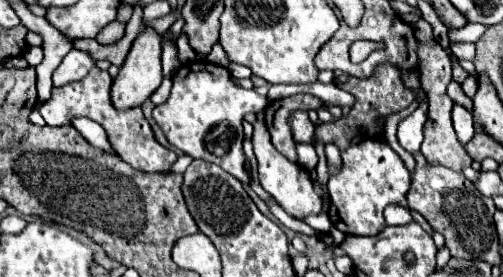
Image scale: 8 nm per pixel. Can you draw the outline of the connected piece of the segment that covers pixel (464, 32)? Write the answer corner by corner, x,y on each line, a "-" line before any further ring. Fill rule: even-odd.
468,24
464,28
458,28
450,34
450,40
452,42
476,42
482,34
484,34
486,26
480,26
480,24

